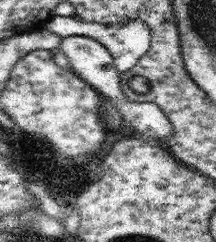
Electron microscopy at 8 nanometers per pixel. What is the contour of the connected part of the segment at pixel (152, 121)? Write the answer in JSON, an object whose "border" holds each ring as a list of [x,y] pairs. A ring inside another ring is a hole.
{"border":[[[70,35],[70,37],[64,37],[60,41],[60,45],[56,47],[56,51],[62,51],[68,59],[68,65],[70,69],[86,81],[86,85],[90,85],[94,91],[98,91],[98,95],[102,99],[112,99],[114,107],[118,109],[118,113],[122,115],[122,119],[138,133],[146,135],[146,139],[150,141],[156,141],[156,143],[162,143],[162,139],[168,139],[174,135],[174,125],[170,123],[170,119],[162,113],[162,109],[156,105],[156,103],[132,103],[124,97],[122,89],[120,89],[120,73],[116,71],[114,67],[114,57],[112,53],[102,45],[98,43],[96,39],[92,37],[84,37],[84,35]]]}

